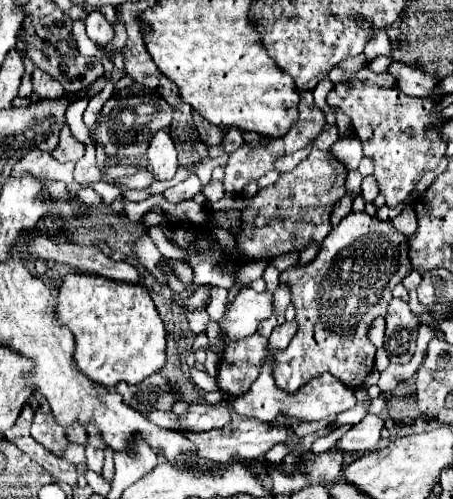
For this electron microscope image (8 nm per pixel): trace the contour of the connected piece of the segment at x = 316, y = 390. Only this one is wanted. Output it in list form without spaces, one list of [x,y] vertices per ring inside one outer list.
[[[266,363],[263,365],[260,377],[252,383],[252,387],[248,389],[248,393],[230,399],[230,403],[232,403],[232,407],[234,407],[234,411],[238,415],[250,417],[250,419],[260,419],[260,421],[272,421],[272,417],[276,417],[276,413],[284,413],[284,415],[296,417],[300,421],[322,421],[322,419],[326,419],[330,415],[338,415],[338,413],[342,413],[346,409],[352,409],[356,405],[354,391],[348,389],[346,385],[342,385],[330,373],[322,373],[320,377],[316,377],[310,383],[306,383],[296,393],[286,393],[286,391],[282,391],[282,389],[278,389],[274,385],[272,370],[271,364]]]

